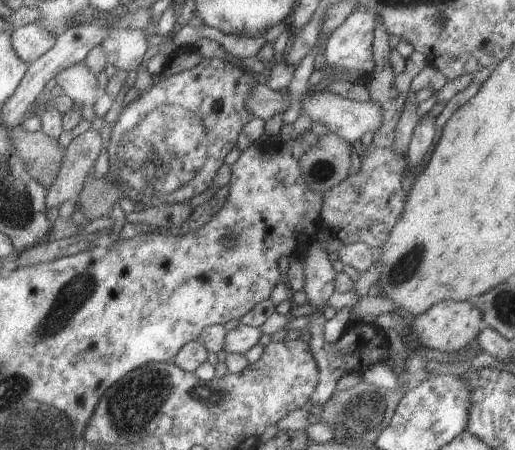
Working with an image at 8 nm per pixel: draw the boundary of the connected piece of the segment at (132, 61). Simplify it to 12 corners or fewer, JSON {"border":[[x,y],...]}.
{"border":[[114,30],[102,44],[108,65],[138,71],[146,33]]}

